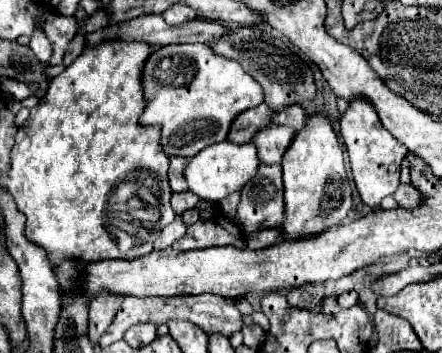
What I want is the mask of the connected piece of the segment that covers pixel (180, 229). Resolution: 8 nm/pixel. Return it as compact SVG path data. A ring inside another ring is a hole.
M176 218L172 224L168 224L162 232L160 232L160 236L158 236L158 240L154 242L154 248L156 250L164 250L164 248L170 248L178 238L182 238L186 234L186 226L184 226L184 222L180 220L180 218Z

